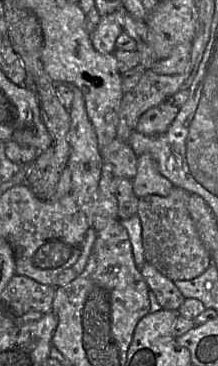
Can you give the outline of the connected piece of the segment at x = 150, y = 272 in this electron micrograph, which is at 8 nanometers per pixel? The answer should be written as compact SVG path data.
M147 261L142 265L140 272L162 309L178 311L186 298L175 283Z

